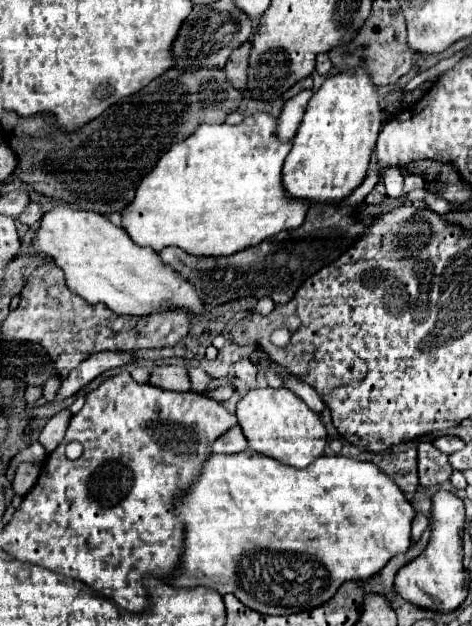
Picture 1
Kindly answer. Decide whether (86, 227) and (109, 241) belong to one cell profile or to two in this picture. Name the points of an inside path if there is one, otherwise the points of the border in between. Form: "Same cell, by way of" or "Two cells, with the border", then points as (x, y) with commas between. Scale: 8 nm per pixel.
Same cell, by way of (97, 237)

